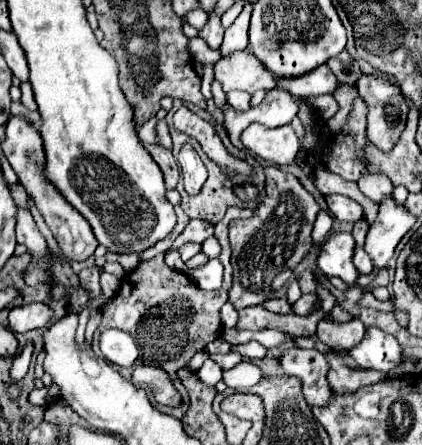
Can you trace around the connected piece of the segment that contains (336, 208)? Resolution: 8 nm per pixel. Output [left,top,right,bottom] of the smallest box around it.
[324,195,364,223]

